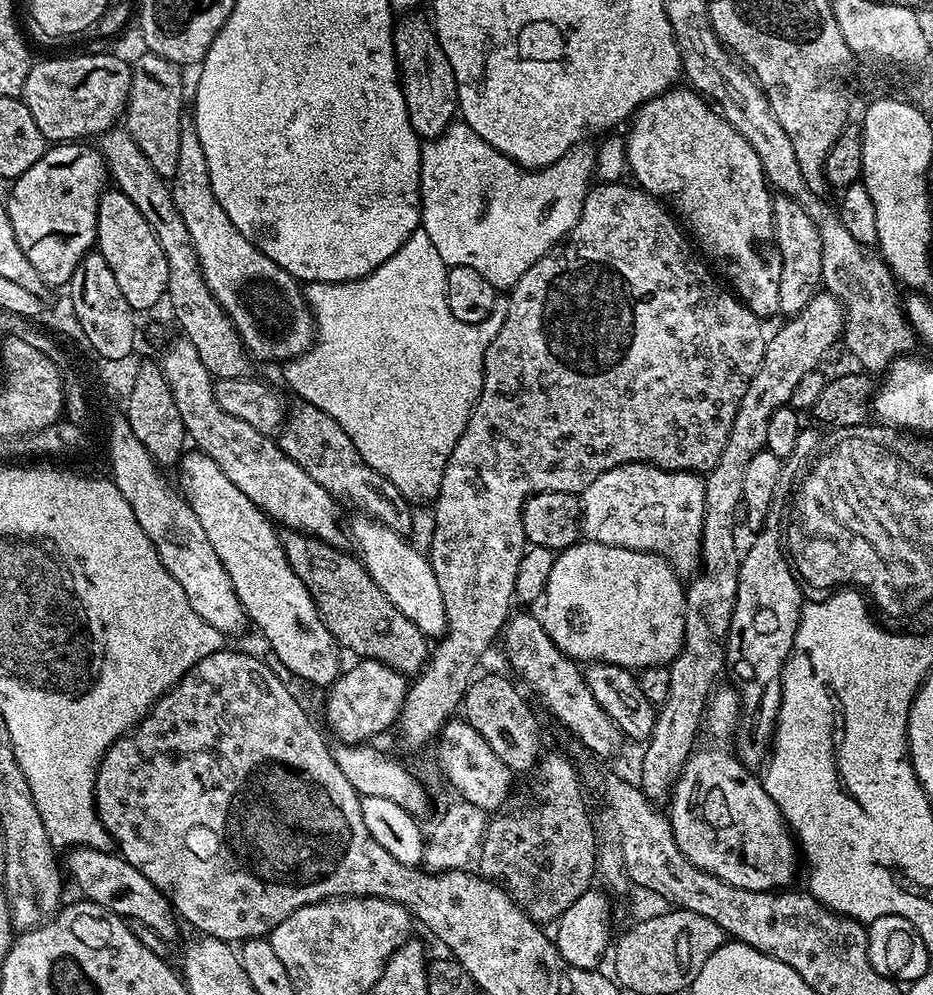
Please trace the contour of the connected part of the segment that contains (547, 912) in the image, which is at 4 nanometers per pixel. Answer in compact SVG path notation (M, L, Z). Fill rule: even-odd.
M545 751L541 755L539 764L536 765L531 773L530 779L532 779L532 805L525 812L512 812L509 816L496 814L487 821L487 828L484 831L483 841L478 851L478 862L480 860L478 872L479 875L486 877L487 880L494 880L500 887L505 888L512 896L512 899L515 900L516 905L531 920L535 920L541 926L548 926L548 923L551 925L553 922L559 921L560 915L566 910L570 910L570 906L574 906L574 902L578 902L578 898L582 898L582 894L593 887L592 879L596 876L596 860L598 864L598 852L596 856L596 828L592 825L592 816L588 813L588 804L584 801L583 790L580 789L580 776L576 773L575 766L562 753Z

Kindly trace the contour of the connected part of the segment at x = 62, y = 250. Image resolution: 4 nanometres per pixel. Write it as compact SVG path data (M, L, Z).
M53 143L44 151L42 158L38 158L38 162L34 162L34 166L30 166L30 170L26 170L26 174L16 177L11 185L12 193L9 194L8 201L6 201L8 217L14 226L14 238L18 238L18 246L22 248L22 254L26 254L26 258L30 258L30 266L34 266L34 270L38 270L38 278L46 286L67 285L78 262L82 262L82 258L93 251L96 243L98 202L106 190L109 175L99 151L93 145L91 148L88 144L91 143Z

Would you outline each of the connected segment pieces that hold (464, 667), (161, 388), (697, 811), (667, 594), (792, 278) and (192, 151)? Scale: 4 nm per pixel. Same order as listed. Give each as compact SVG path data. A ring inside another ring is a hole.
M600 182L589 187L588 196L582 206L582 214L568 232L566 239L555 244L542 258L538 258L538 262L534 262L534 266L530 266L530 270L526 270L526 274L522 274L522 278L518 278L516 285L510 289L502 330L498 330L494 342L490 342L486 350L480 397L472 407L466 430L462 430L462 438L458 438L446 462L440 493L436 495L434 501L436 521L432 524L430 559L434 578L438 578L438 590L442 590L442 602L446 602L448 628L444 635L439 637L437 644L440 645L437 648L435 645L431 649L428 663L409 683L404 705L400 707L398 728L404 731L400 740L408 748L422 747L431 736L433 739L440 729L457 715L458 709L463 705L468 685L477 675L476 667L479 666L480 659L487 654L488 647L495 640L497 643L498 637L504 631L504 625L510 619L512 604L514 605L516 600L518 566L522 562L522 554L526 547L522 526L522 509L525 502L539 492L579 495L590 486L590 482L594 482L594 478L598 478L598 474L606 474L606 470L614 470L623 464L652 464L655 468L666 469L667 472L709 473L726 447L726 438L730 438L730 426L734 426L734 414L738 414L738 402L742 402L742 394L746 394L750 378L754 378L754 374L758 374L758 366L762 366L766 331L764 332L763 326L760 325L763 324L761 317L755 316L740 301L739 296L729 291L717 279L713 269L694 251L677 217L661 201L639 186L624 183Z
M143 361L138 370L132 394L125 401L124 415L138 440L160 466L179 465L186 451L187 432L182 422L174 396L170 393L163 369L156 363Z
M712 744L709 748L697 747L688 761L685 763L684 769L681 771L675 787L672 789L670 797L670 805L672 804L672 812L670 811L670 819L672 821L672 829L676 835L678 846L682 850L682 854L686 854L686 858L690 858L690 862L694 862L694 866L698 866L702 870L706 870L710 874L714 874L718 878L722 878L722 882L726 882L730 886L738 886L742 890L758 890L759 892L771 892L773 890L784 890L789 887L788 884L796 876L796 860L798 864L798 845L789 829L784 815L778 810L778 806L774 802L774 798L770 798L770 794L766 794L764 789L764 781L753 769L748 768L740 759L736 757L735 751L731 747L728 748L724 744Z
M577 542L563 549L544 587L544 629L577 662L617 664L629 670L668 666L683 649L685 585L672 565L653 552Z
M772 196L772 221L774 238L782 254L782 279L778 281L778 302L780 312L791 318L808 305L810 298L814 298L821 287L822 238L818 238L818 226L814 226L814 218L810 218L804 207L789 196Z
M191 119L182 122L182 138L178 141L178 170L170 177L170 187L174 206L178 206L178 214L182 214L182 222L186 222L186 230L190 230L190 242L194 242L194 254L198 254L198 266L202 270L202 278L214 294L214 298L222 306L222 310L236 327L236 333L244 344L249 357L253 361L269 360L279 365L281 362L297 360L303 352L312 347L316 338L316 319L312 316L312 307L304 299L304 288L301 281L295 280L278 262L270 262L262 250L258 250L230 222L226 210L222 210L222 202L214 198L214 186L210 186L210 166L206 166L206 154L202 154L202 142L198 138L198 130Z

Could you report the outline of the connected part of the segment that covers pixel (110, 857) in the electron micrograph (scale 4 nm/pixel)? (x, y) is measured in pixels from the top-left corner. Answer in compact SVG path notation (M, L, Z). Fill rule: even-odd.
M73 847L68 853L68 868L81 891L80 894L124 919L138 921L164 938L176 932L174 909L153 883L117 853L98 848Z

